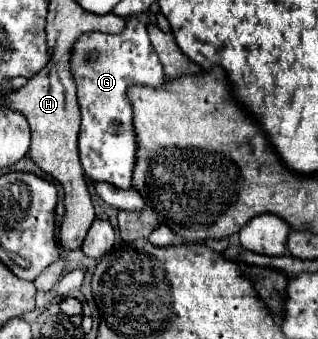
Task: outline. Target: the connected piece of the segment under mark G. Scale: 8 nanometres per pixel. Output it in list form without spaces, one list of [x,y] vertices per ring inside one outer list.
[[[130,17],[122,35],[106,35],[98,31],[80,35],[72,49],[72,73],[82,111],[78,149],[84,173],[92,181],[108,181],[114,187],[130,189],[138,139],[134,135],[128,89],[132,85],[148,85],[158,89],[168,83],[164,67],[152,49],[146,25],[140,19]]]

